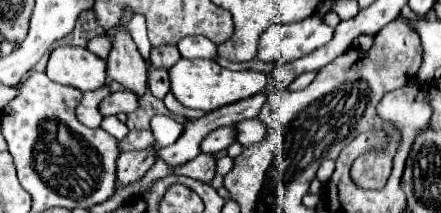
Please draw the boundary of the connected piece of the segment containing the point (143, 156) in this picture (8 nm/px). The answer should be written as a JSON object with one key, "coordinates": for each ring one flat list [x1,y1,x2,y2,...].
{"coordinates":[[136,150,136,152,122,152,118,158,118,186,126,186,130,182,140,180,156,162,156,150]]}

